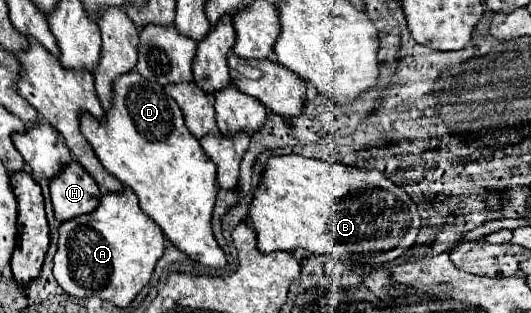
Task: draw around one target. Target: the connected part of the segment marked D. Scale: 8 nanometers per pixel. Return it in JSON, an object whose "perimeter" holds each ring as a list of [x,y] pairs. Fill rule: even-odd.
{"perimeter":[[[138,72],[122,74],[114,82],[112,108],[104,112],[102,120],[90,114],[82,114],[80,130],[86,136],[86,140],[92,144],[102,166],[112,176],[116,176],[124,186],[134,190],[144,214],[148,214],[162,228],[162,232],[168,236],[172,244],[176,244],[176,248],[180,248],[184,254],[210,268],[226,266],[226,256],[218,246],[218,242],[214,240],[210,226],[214,200],[218,192],[216,166],[204,154],[200,142],[186,128],[180,106],[164,92],[164,88],[158,82],[148,82],[146,78],[140,78]]]}

